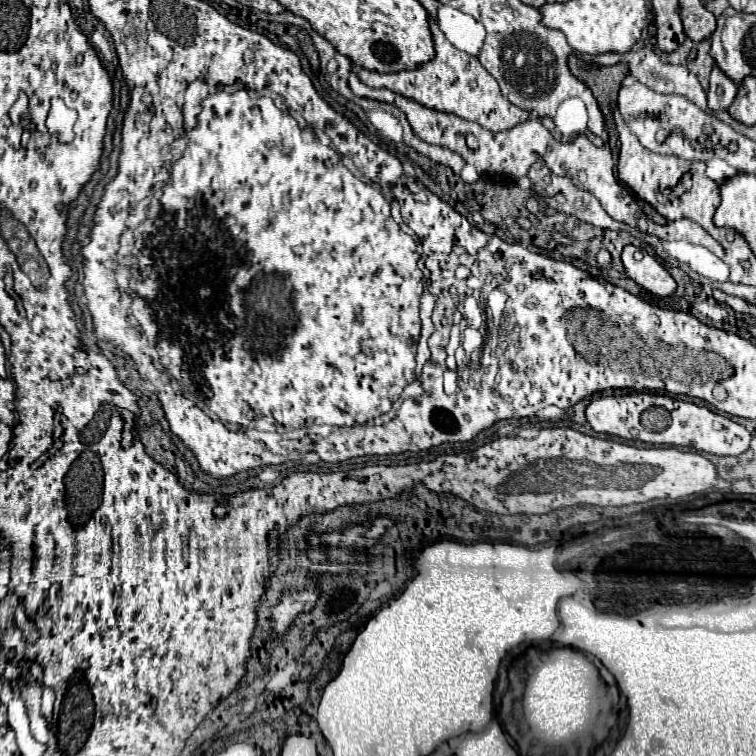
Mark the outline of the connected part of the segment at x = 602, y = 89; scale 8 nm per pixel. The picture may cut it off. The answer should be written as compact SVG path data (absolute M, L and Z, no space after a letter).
M574 54L568 58L568 68L570 72L580 78L594 94L594 98L598 100L598 106L604 114L604 122L606 122L606 132L610 136L610 148L614 150L614 154L618 152L616 148L616 140L618 134L614 130L614 120L612 120L612 108L616 104L618 98L618 90L620 84L624 80L624 76L628 74L628 66L624 62L614 64L614 66L594 66L594 64L586 64L582 60L578 60Z

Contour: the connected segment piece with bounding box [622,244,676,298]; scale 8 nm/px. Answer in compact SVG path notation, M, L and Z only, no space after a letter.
M628 244L622 252L622 264L626 274L654 296L670 296L676 292L676 282L668 270L646 250Z

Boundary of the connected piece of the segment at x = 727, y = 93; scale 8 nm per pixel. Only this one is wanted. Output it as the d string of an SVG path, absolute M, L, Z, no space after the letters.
M712 68L710 74L710 90L708 90L708 108L712 112L718 110L728 110L728 106L732 104L736 96L736 84L718 68Z

